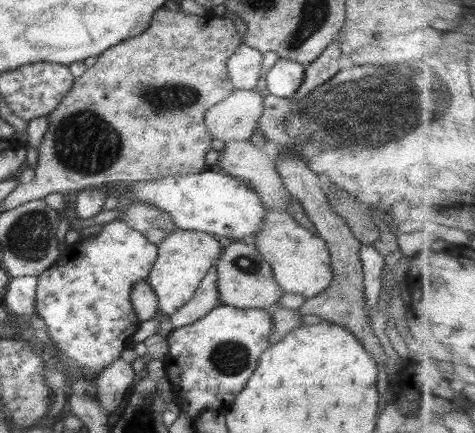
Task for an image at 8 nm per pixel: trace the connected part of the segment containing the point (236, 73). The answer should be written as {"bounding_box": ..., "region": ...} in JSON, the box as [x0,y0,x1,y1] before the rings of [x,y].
{"bounding_box":[227,43,263,89],"region":[[[241,43],[227,60],[227,73],[233,88],[256,89],[261,76],[261,64],[263,64],[262,53]]]}

